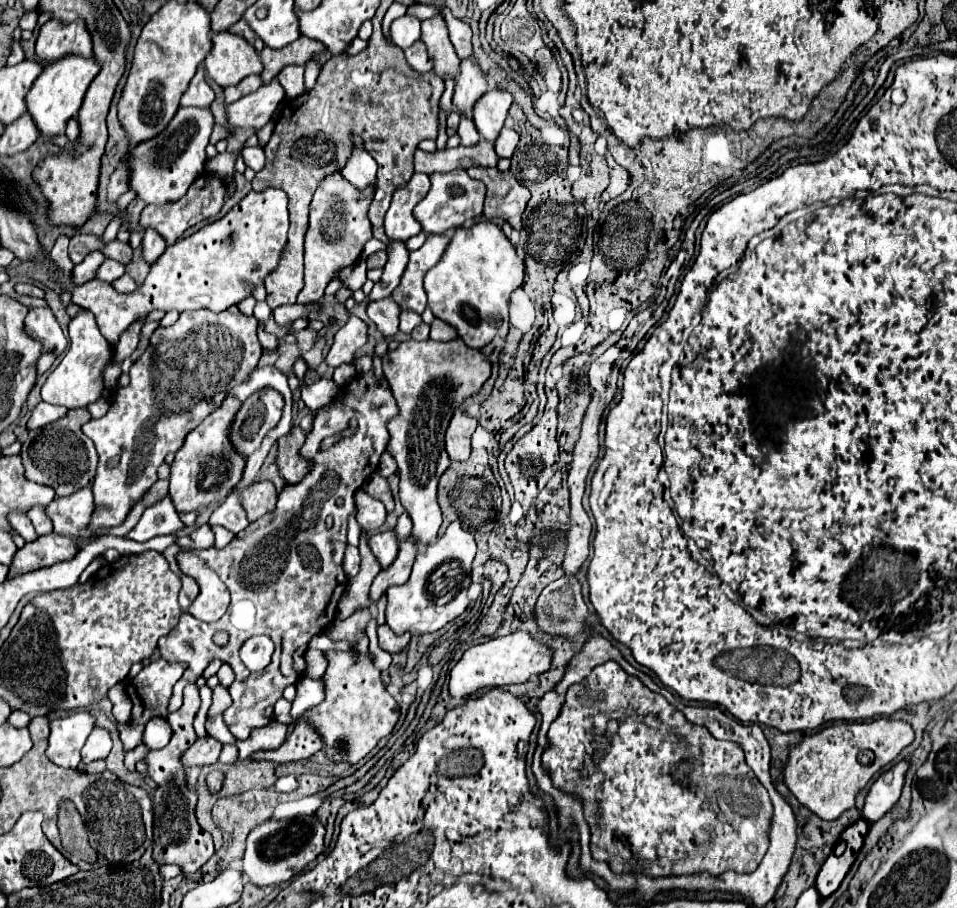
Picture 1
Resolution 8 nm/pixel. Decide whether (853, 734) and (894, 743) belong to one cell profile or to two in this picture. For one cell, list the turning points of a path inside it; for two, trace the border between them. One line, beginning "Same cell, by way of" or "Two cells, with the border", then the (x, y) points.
Same cell, by way of (876, 733)

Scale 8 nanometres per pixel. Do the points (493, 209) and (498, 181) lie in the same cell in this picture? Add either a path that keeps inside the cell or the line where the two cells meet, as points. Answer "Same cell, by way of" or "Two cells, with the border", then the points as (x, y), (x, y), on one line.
Same cell, by way of (497, 195)

